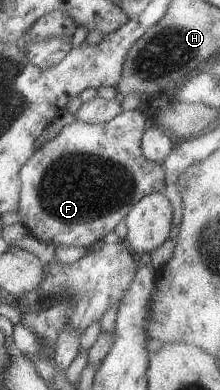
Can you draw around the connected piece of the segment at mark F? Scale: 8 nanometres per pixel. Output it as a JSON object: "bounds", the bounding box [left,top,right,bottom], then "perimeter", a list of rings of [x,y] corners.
{"bounds":[19,110,165,247],"perimeter":[[[139,110],[123,111],[113,120],[90,123],[76,119],[52,140],[48,140],[22,166],[19,173],[21,192],[19,213],[22,223],[36,239],[48,245],[94,247],[127,218],[144,196],[165,191],[165,169],[162,163],[144,156],[141,141],[146,131],[146,116]]]}

